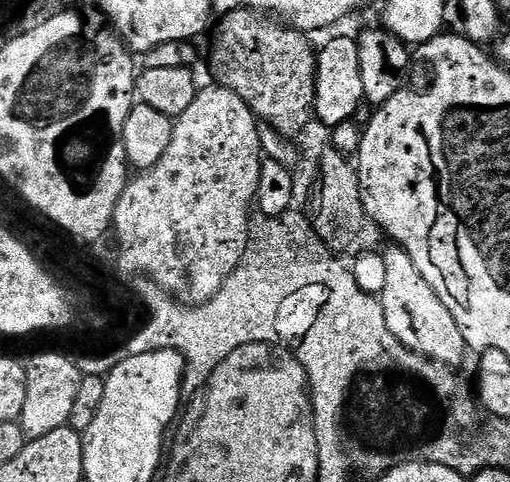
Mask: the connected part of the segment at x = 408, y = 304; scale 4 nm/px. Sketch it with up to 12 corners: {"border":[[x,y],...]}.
{"border":[[381,251],[380,301],[392,336],[461,367],[468,347],[412,256]]}

